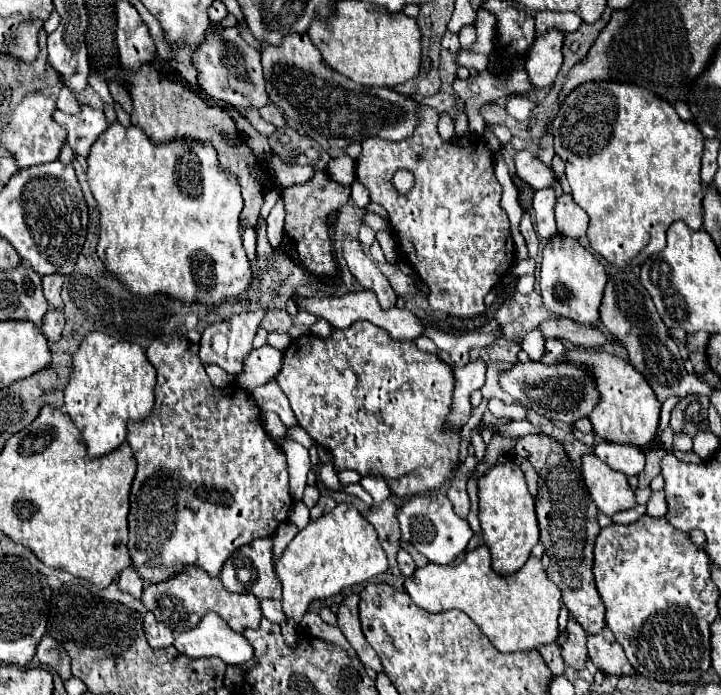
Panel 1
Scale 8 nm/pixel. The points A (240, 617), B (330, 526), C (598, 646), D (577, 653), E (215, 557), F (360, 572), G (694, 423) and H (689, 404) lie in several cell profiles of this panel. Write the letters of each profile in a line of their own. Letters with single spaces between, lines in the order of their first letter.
A
B F
C
D
E
G H

